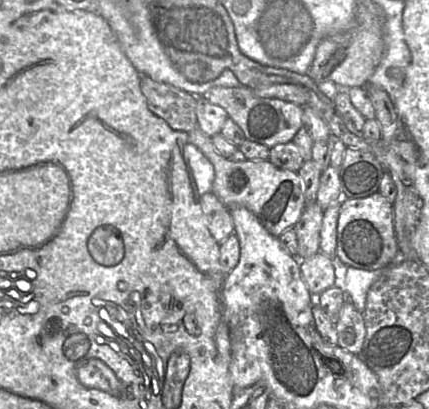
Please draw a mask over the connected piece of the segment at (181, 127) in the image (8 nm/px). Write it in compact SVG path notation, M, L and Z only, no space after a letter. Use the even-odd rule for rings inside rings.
M145 75L141 76L140 88L147 101L148 109L154 115L166 121L172 129L189 133L198 128L195 110L196 96L171 84L157 82Z

